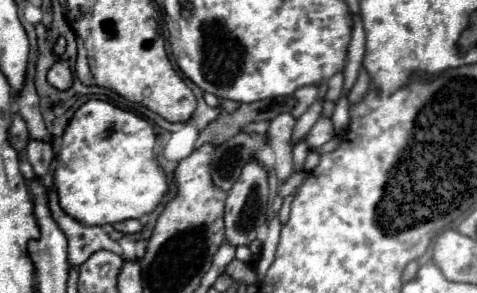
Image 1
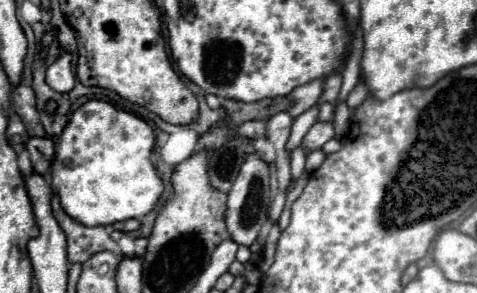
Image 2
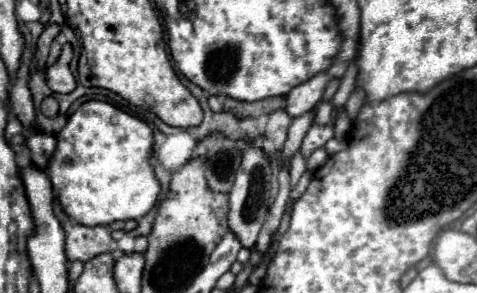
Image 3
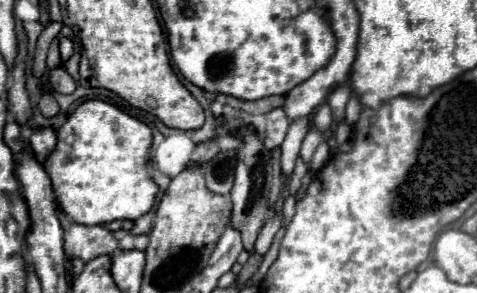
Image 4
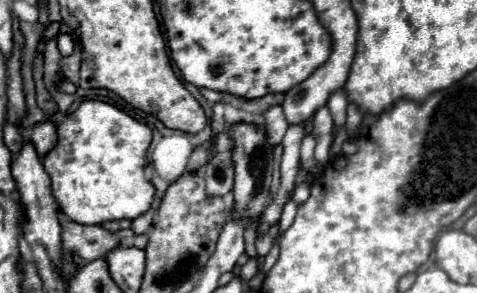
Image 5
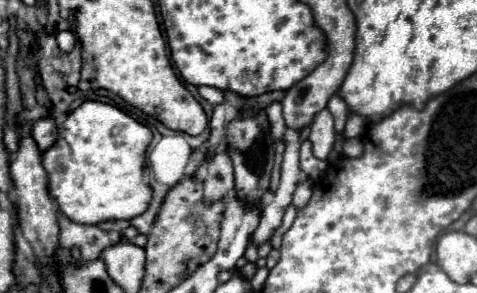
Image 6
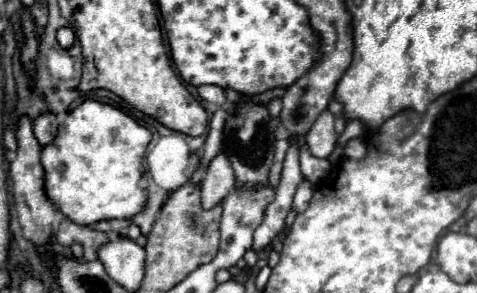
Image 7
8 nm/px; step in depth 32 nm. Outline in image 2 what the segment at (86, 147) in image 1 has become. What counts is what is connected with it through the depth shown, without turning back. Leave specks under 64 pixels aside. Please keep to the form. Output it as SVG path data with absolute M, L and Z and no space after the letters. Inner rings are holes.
M88 100L82 104L64 128L52 164L52 188L58 194L64 212L84 226L108 226L148 214L164 192L162 176L152 164L155 145L154 130L142 118L102 100Z

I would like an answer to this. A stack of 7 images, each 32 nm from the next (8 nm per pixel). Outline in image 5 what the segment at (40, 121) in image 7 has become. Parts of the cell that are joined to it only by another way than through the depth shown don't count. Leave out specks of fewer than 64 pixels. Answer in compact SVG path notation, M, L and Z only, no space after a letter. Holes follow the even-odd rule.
M42 122L36 124L32 128L32 136L30 136L32 146L36 148L36 154L40 156L40 160L54 148L56 144L56 126L52 122Z

